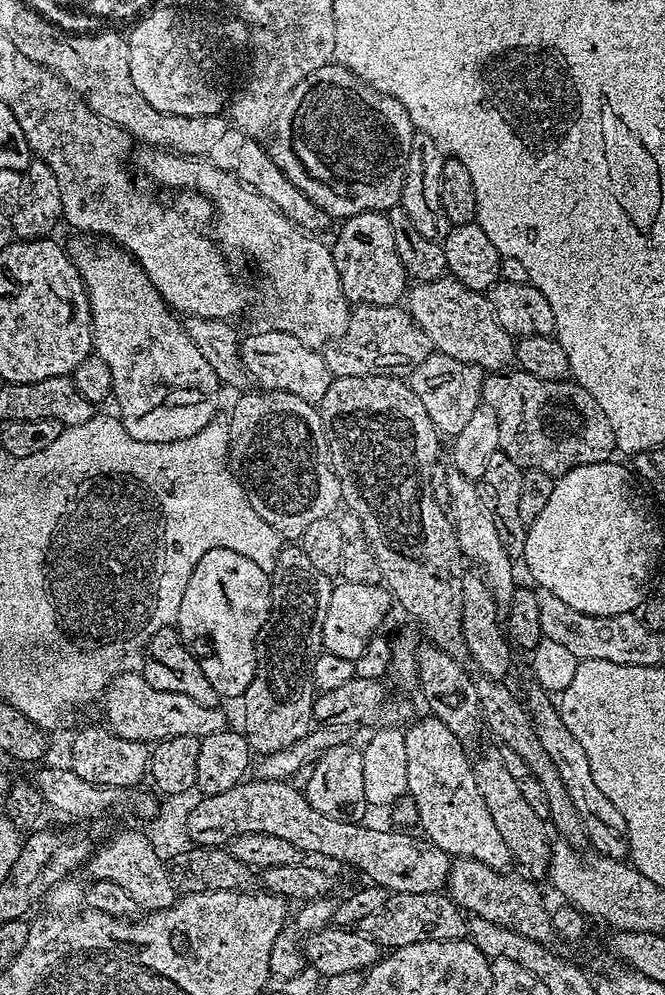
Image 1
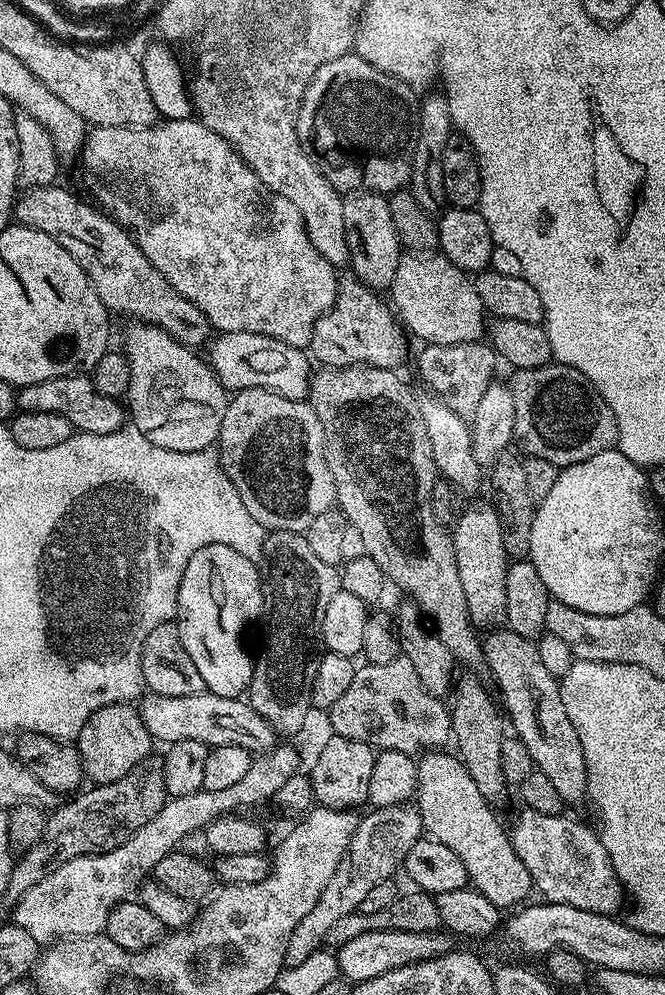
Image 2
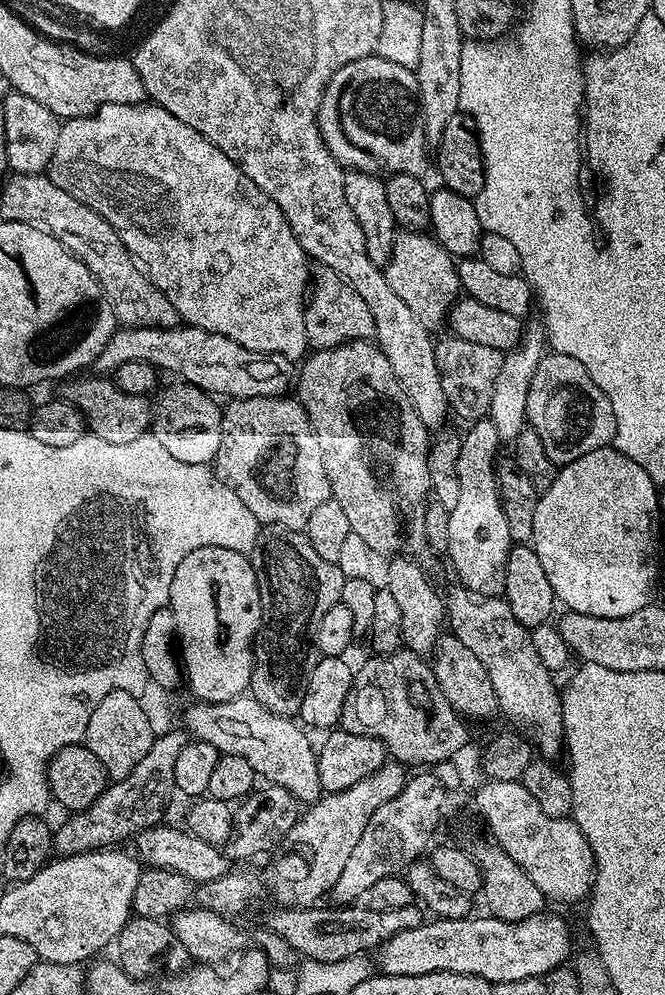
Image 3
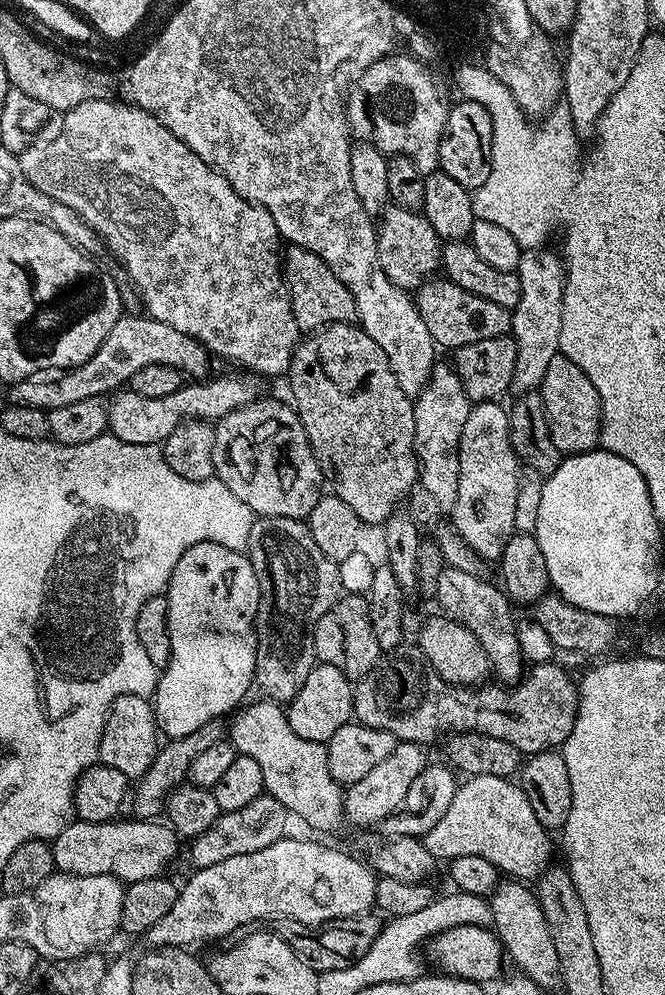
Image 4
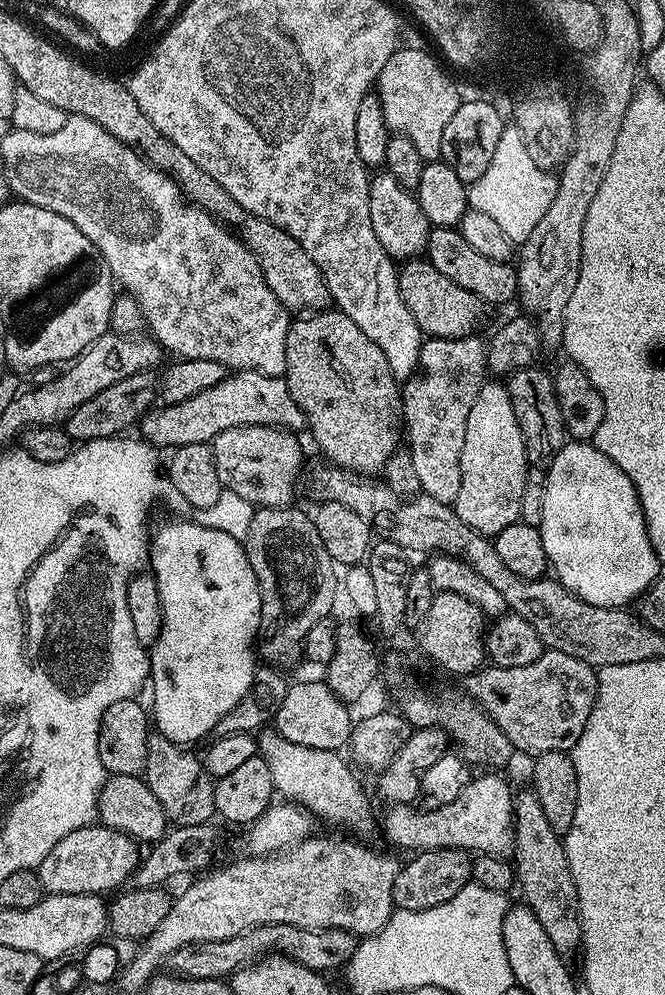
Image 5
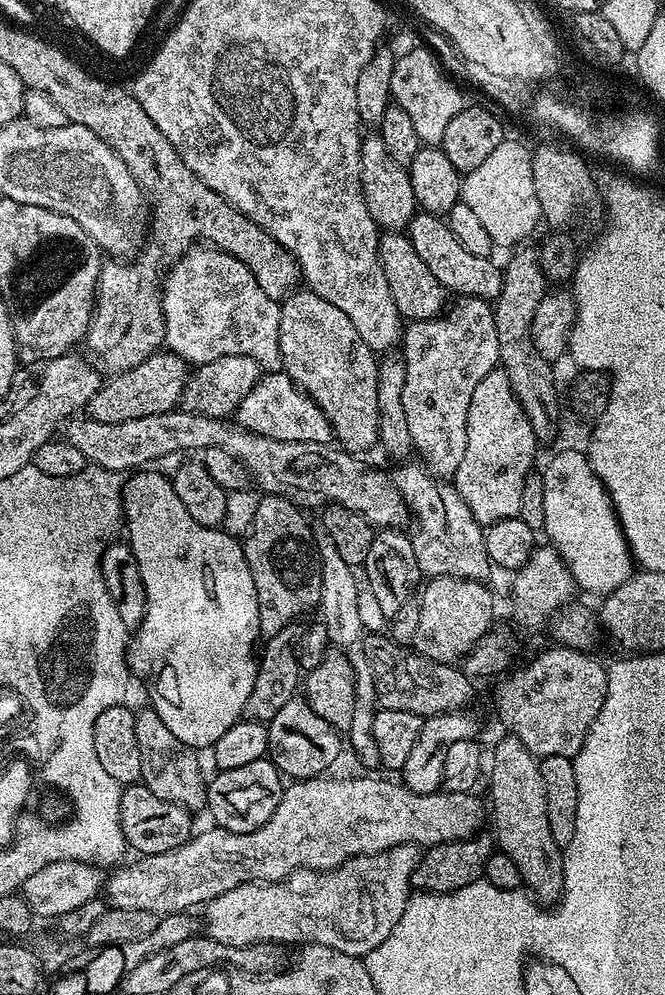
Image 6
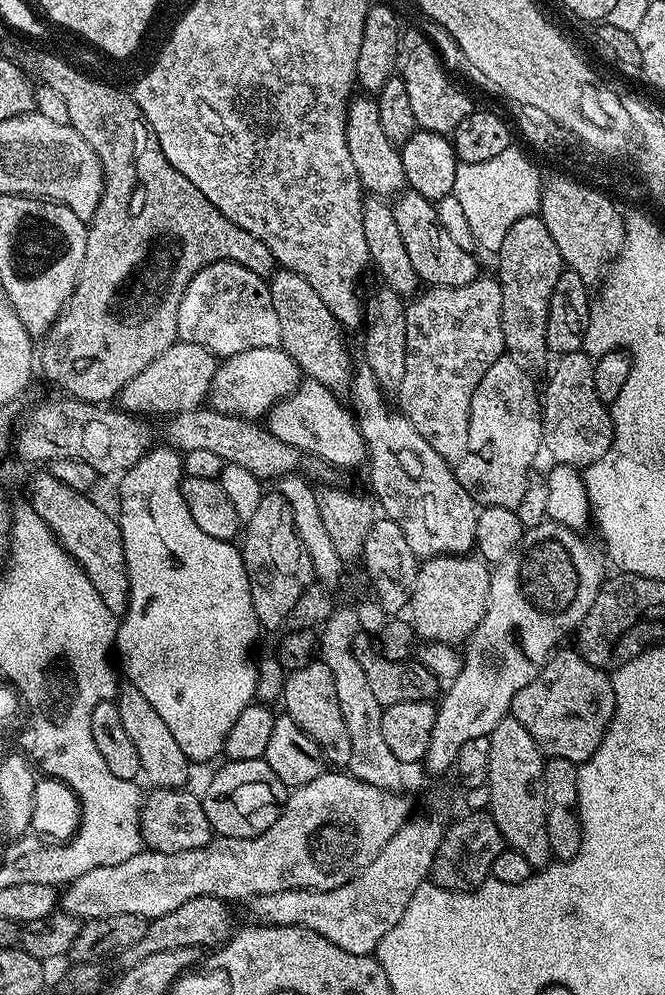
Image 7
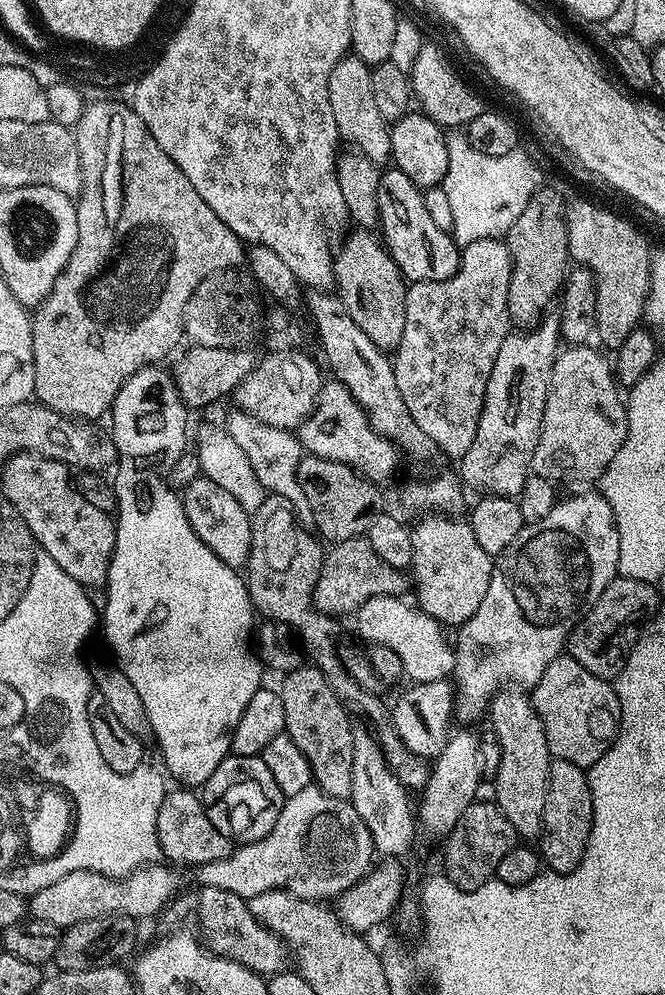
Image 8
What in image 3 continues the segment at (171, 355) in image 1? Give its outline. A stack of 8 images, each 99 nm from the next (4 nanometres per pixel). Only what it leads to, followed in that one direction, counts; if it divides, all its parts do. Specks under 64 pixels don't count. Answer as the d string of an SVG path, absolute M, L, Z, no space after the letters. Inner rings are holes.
M172 383L176 384L170 385L164 393L161 391L159 393L159 396L161 395L160 401L155 401L152 427L150 429L151 435L156 436L158 442L162 442L162 446L166 446L166 450L170 450L170 454L174 454L174 458L178 458L178 462L211 465L216 459L218 446L220 445L221 405L209 393L203 392L202 389L196 388L192 384Z

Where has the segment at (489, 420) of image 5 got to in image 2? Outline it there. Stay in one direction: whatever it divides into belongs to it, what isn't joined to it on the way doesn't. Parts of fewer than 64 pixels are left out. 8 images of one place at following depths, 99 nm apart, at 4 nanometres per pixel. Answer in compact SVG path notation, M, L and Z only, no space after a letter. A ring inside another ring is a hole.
M485 502L477 508L460 512L450 535L454 558L458 562L458 578L462 581L462 594L466 594L468 616L477 629L495 630L501 627L506 621L506 570L510 557L495 507Z

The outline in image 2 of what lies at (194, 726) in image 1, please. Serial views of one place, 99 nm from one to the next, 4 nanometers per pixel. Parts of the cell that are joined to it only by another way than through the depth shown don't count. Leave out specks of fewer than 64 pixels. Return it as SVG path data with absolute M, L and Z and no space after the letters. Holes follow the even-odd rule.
M207 690L189 696L179 696L178 698L148 694L139 701L138 711L142 722L148 727L148 732L153 741L165 740L165 745L168 746L183 740L193 740L194 742L207 744L209 749L218 746L242 746L250 753L263 754L277 747L278 744L278 733L270 726L270 722L266 722L266 718L262 718L262 714L258 714L258 710L254 710L247 699L244 698L222 698L218 694Z

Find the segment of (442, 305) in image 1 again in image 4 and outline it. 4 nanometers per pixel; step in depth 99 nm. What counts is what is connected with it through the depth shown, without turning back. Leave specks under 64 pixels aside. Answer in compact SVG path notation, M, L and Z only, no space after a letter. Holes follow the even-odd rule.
M397 204L385 207L378 216L376 245L378 262L382 262L386 278L390 278L390 282L394 282L394 286L399 288L415 290L435 273L432 271L440 268L442 241L434 226L430 226L430 222L424 217L423 211L403 208Z

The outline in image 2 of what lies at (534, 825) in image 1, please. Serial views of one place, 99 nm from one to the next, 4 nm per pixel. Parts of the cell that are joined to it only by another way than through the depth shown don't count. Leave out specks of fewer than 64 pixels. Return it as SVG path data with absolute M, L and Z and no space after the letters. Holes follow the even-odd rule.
M460 674L455 677L454 687L450 693L452 740L460 747L458 749L460 761L466 766L470 778L474 778L474 786L478 786L482 798L486 798L493 806L500 806L506 791L502 774L502 742L506 735L506 720L493 693L491 691L488 693L484 689L483 682L476 677L479 675L464 675L468 676Z

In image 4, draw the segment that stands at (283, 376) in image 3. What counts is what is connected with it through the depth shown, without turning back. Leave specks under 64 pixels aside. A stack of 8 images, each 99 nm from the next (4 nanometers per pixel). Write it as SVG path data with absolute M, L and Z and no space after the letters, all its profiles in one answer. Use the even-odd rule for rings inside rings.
M140 314L121 315L120 320L114 322L114 330L106 334L106 342L102 342L102 346L98 346L95 354L86 362L82 362L82 366L38 370L38 374L30 374L30 378L22 378L17 384L11 385L7 389L9 396L7 399L13 404L51 410L58 406L70 406L70 402L82 402L86 398L95 396L104 398L123 389L134 378L134 374L145 366L174 366L188 378L204 378L209 375L210 353L204 345L190 338L190 334L182 334L182 330L174 330L174 326L166 326L166 322L158 322L147 314L136 315Z

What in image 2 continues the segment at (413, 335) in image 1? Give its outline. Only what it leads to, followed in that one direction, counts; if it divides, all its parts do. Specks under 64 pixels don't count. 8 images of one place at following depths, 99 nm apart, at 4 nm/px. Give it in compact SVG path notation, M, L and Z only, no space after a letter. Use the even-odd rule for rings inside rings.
M355 278L341 279L337 283L334 302L330 310L318 318L308 343L311 359L317 365L349 368L355 364L368 364L371 368L393 370L401 367L399 364L408 356L409 337L393 309L387 303L382 304L376 296L379 295L373 289Z

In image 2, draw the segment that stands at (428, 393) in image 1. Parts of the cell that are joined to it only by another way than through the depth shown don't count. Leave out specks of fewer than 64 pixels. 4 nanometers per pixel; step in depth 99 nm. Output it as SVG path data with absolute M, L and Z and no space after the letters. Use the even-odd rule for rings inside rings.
M491 343L474 344L424 344L416 368L424 379L429 393L438 397L454 414L471 421L474 410L478 410L478 402L482 394L494 383L492 376L496 372L498 357L492 350Z

